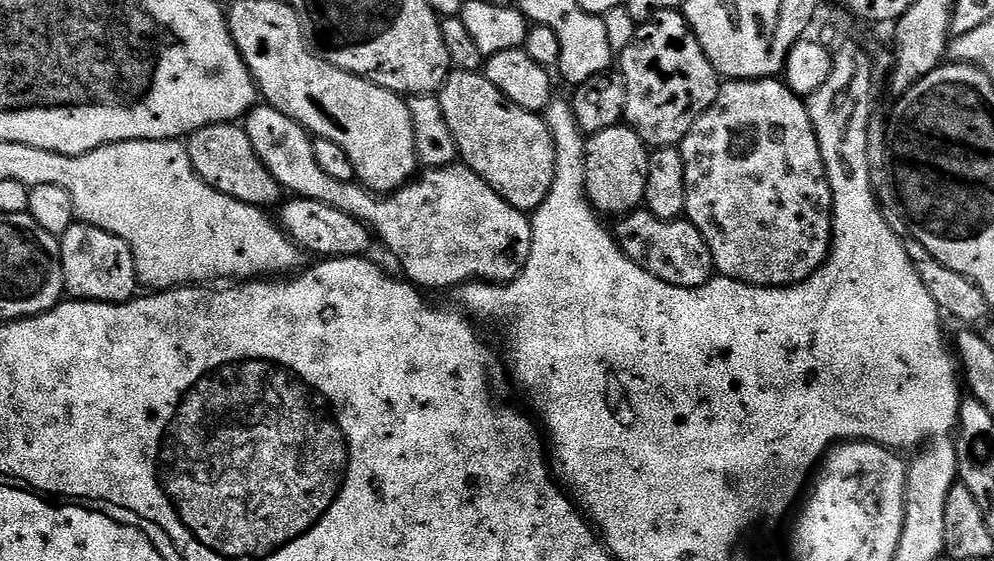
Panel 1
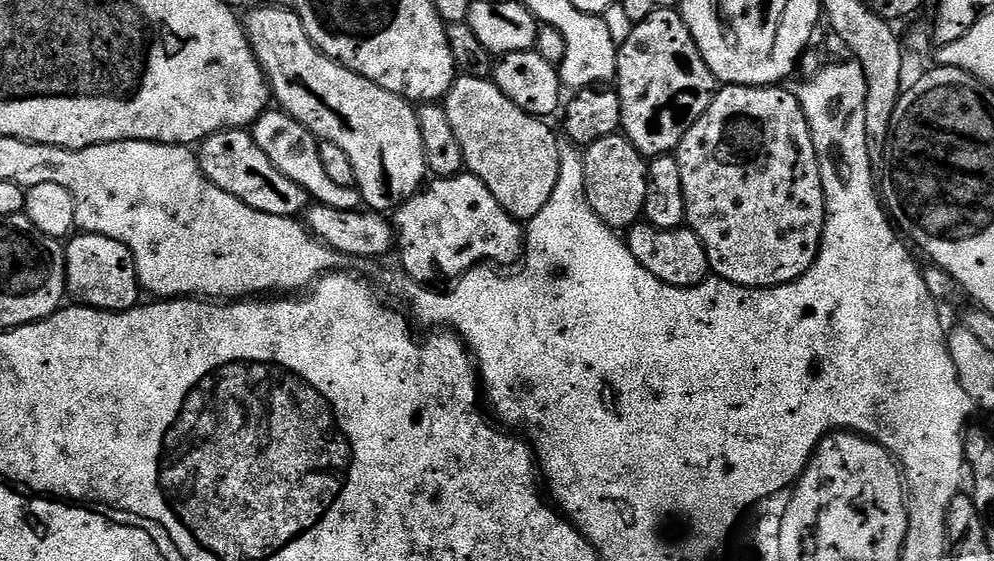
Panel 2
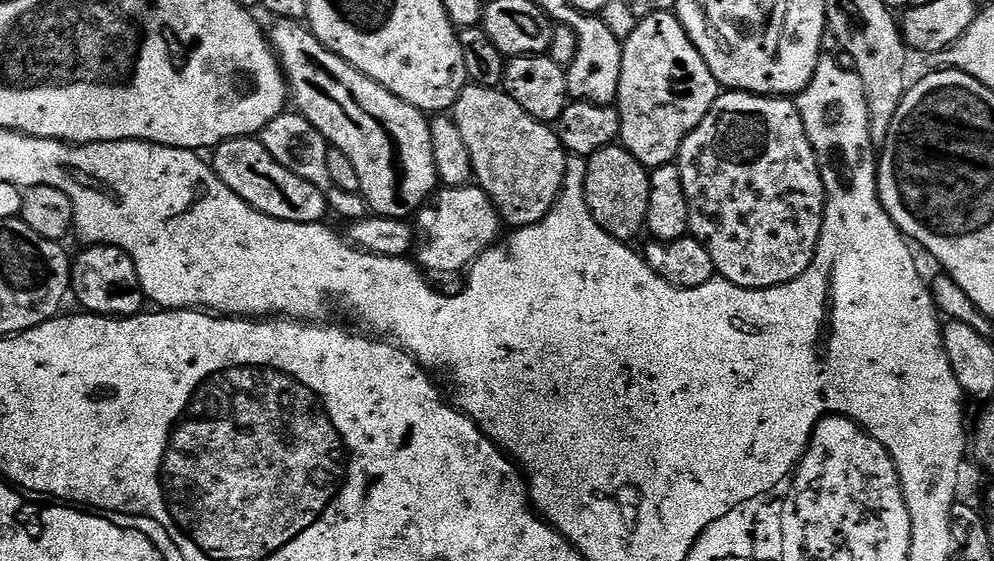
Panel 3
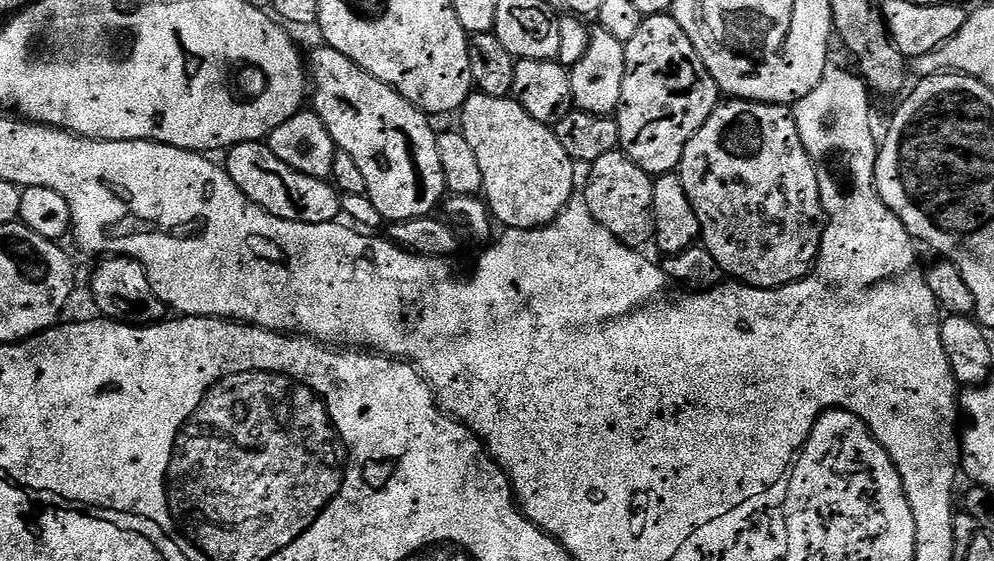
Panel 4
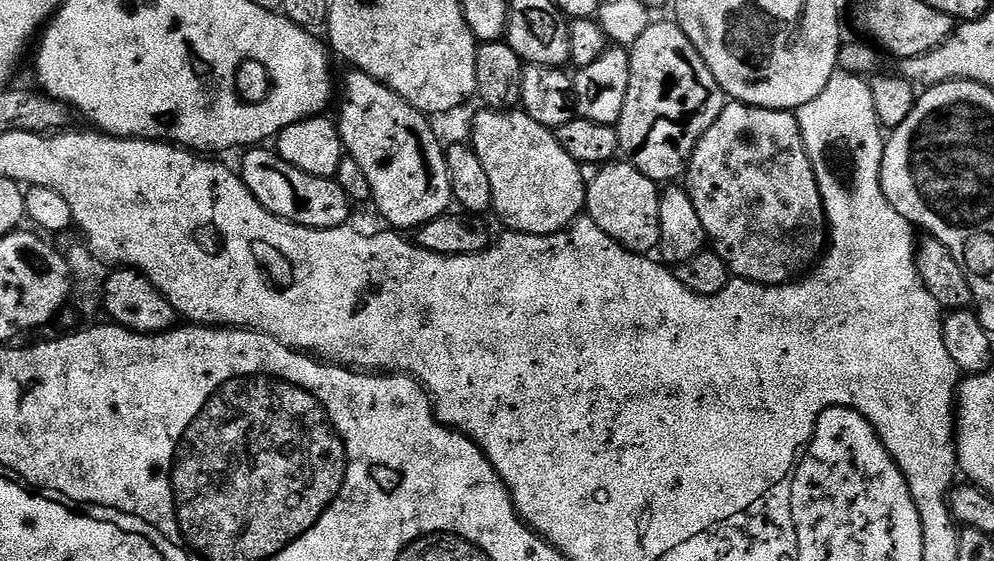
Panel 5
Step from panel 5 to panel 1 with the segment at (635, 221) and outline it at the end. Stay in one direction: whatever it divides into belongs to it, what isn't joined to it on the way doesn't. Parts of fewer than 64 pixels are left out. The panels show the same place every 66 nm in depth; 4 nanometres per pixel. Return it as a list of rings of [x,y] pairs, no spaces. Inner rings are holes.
[[[621,122],[610,126],[610,130],[602,130],[598,134],[587,137],[586,150],[586,186],[584,194],[587,203],[597,213],[623,218],[629,212],[635,212],[644,203],[646,194],[646,178],[648,177],[648,158],[650,149],[644,139]]]

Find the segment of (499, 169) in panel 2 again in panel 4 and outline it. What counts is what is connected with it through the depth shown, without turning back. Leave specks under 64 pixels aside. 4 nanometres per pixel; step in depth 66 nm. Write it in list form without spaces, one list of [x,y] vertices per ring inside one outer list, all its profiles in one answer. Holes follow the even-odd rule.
[[[473,91],[464,107],[458,113],[459,131],[464,133],[466,142],[474,149],[478,158],[478,167],[482,169],[483,199],[493,221],[496,220],[508,230],[527,230],[545,228],[552,220],[557,220],[560,211],[567,208],[577,195],[578,186],[574,182],[574,162],[562,145],[558,143],[555,131],[549,125],[538,122],[522,110],[517,100],[503,96],[494,98]]]

